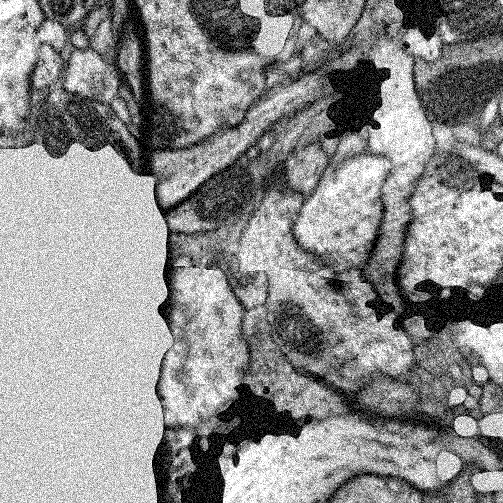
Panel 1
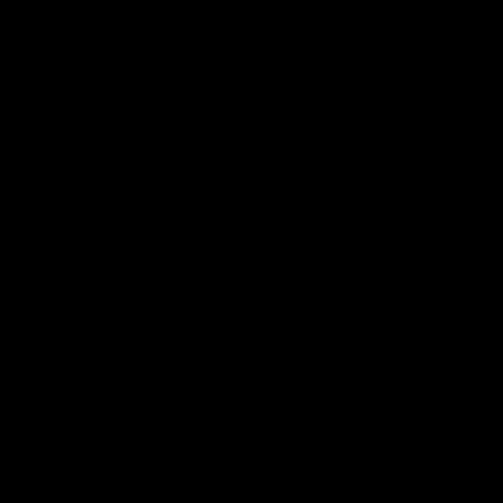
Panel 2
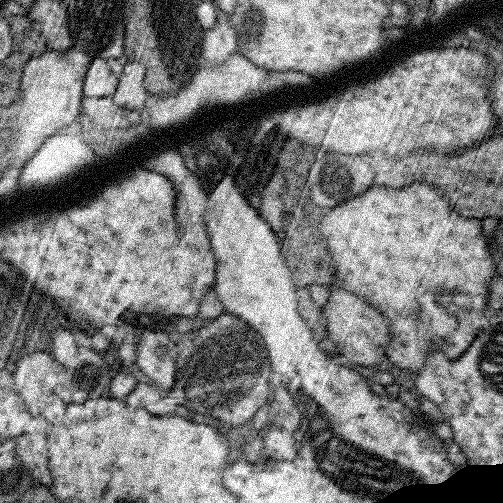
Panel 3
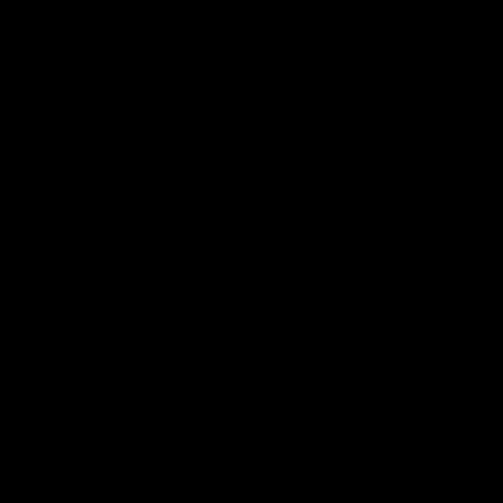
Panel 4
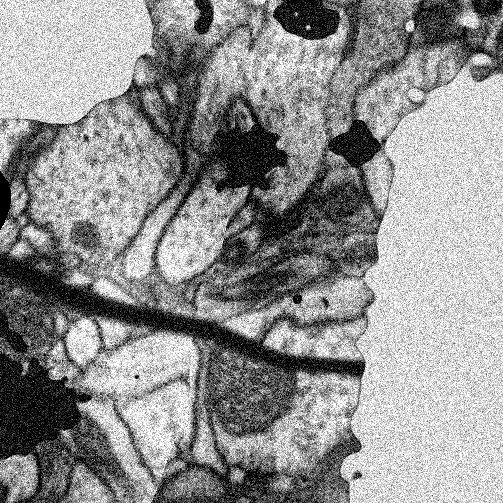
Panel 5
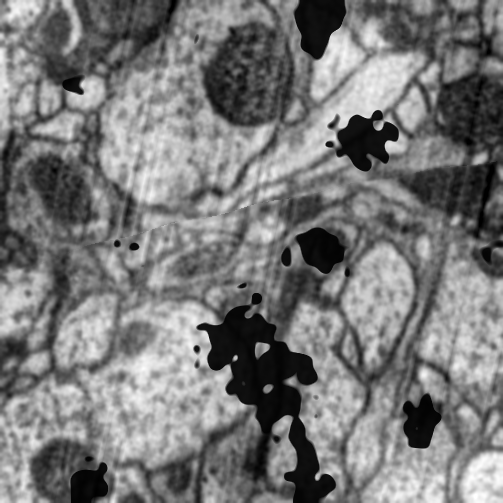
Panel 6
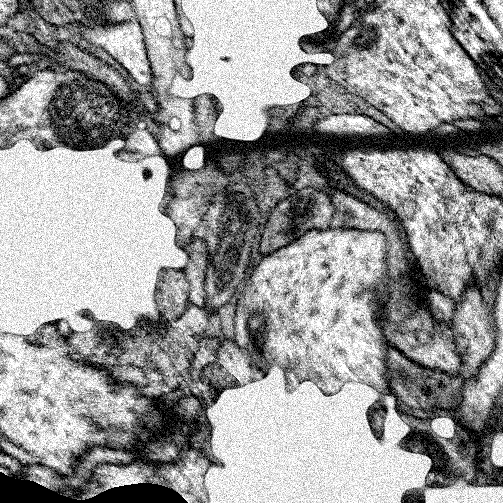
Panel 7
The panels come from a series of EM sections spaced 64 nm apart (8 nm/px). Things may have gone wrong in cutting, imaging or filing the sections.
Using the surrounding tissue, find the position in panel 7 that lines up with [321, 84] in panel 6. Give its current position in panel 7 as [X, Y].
[135, 71]

